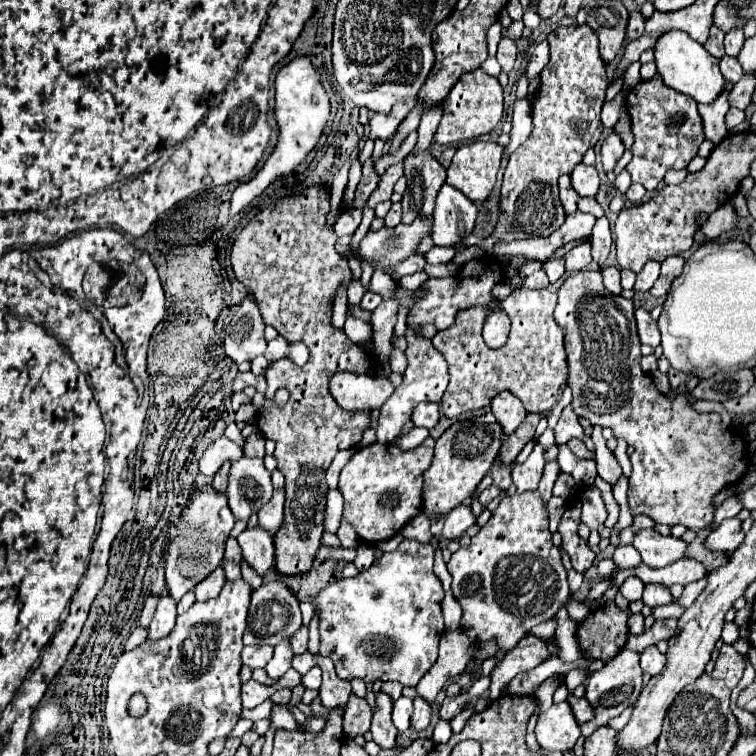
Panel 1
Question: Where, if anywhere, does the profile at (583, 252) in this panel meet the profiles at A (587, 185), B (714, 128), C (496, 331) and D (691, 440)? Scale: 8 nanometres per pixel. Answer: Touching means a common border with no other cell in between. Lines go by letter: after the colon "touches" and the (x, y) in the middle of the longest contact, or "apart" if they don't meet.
A: apart
B: apart
C: apart
D: touches (576, 271)

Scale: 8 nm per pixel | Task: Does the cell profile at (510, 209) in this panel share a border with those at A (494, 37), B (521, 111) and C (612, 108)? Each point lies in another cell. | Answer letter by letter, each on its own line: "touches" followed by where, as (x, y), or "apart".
A: apart
B: touches (532, 127)
C: touches (600, 117)

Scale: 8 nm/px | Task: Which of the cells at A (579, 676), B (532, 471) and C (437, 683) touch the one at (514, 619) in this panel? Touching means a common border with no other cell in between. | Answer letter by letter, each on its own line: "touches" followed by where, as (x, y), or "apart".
A: apart
B: touches (527, 491)
C: touches (467, 635)

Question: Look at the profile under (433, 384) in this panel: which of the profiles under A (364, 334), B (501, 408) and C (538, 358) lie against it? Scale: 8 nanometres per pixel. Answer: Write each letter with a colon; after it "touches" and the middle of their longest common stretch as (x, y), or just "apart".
A: apart
B: apart
C: touches (447, 368)

